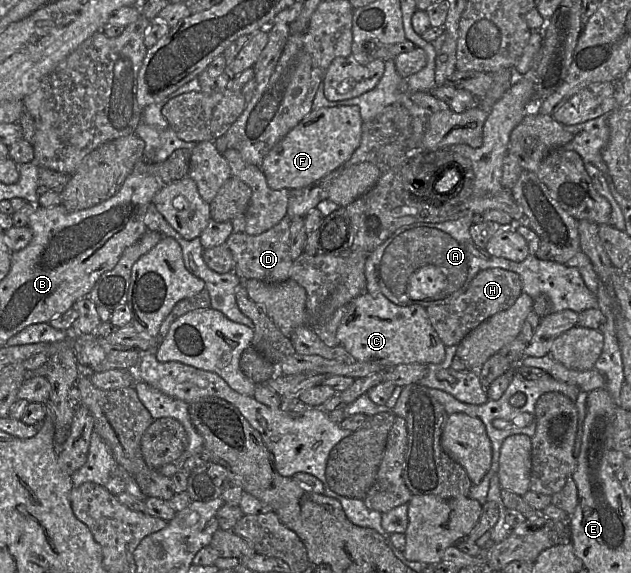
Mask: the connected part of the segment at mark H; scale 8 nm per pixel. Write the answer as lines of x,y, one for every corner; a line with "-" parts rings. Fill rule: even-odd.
500,268
485,269
473,278
466,292
453,301
426,307
427,315
443,344
457,346
482,322
511,307
521,293
522,282
517,273

